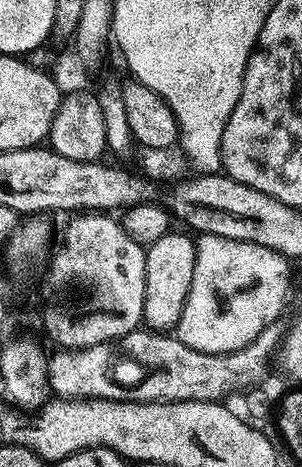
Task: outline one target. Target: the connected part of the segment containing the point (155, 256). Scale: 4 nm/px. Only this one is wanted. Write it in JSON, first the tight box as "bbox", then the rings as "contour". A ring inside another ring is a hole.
{"bbox":[144,231,197,331],"contour":[[[170,231],[145,249],[145,316],[144,324],[153,331],[176,330],[191,291],[197,247],[188,232]]]}

